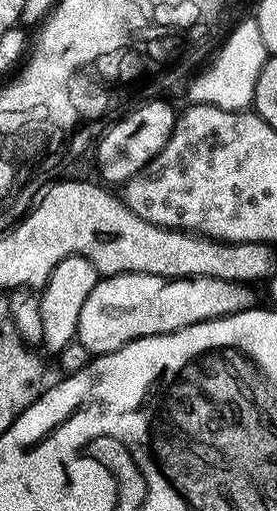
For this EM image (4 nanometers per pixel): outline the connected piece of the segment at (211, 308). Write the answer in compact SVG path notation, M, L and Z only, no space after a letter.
M140 273L107 275L99 278L92 293L88 293L88 301L84 301L84 309L80 309L76 339L91 356L107 355L137 339L167 335L188 325L249 311L255 306L250 291L253 290L245 283L216 277L165 279Z

